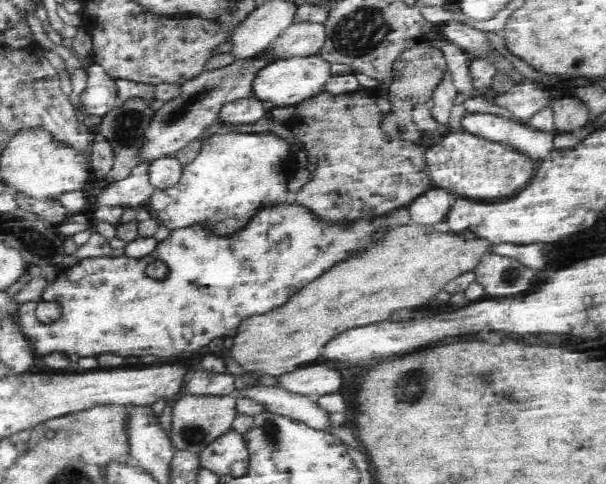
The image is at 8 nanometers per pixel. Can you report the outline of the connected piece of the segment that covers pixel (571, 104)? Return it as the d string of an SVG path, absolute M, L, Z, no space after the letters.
M570 95L552 100L554 125L558 133L569 133L585 125L589 120L590 112L587 106Z

